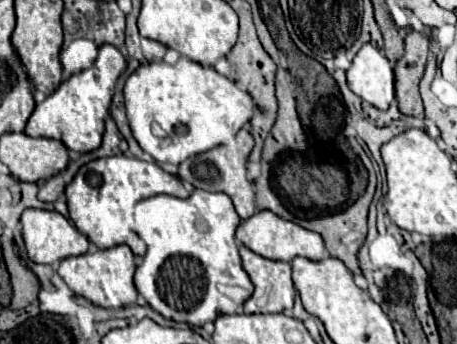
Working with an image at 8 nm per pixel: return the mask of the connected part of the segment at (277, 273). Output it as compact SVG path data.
M239 249L241 251L241 263L247 271L251 283L255 285L255 293L251 299L245 301L245 313L283 313L293 307L295 299L295 287L291 281L291 265L285 261L267 261L265 257L259 257L257 253L251 253L251 249Z

